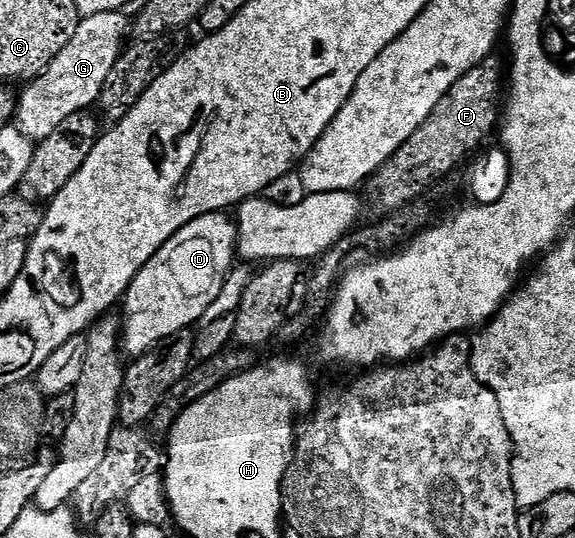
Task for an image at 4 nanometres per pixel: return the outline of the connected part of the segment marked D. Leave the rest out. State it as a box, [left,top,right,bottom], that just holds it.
[120,212,237,357]

